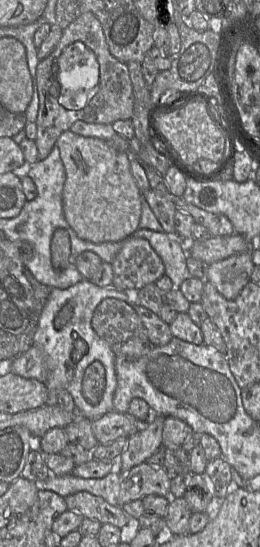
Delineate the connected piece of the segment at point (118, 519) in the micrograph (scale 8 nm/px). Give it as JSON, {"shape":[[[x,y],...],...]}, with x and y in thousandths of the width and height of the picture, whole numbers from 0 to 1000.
{"shape":[[[331,898],[250,909],[250,918],[265,932],[312,940],[323,947],[365,949],[388,958],[419,956],[465,967],[496,952],[496,943],[465,925],[427,923],[396,910]]]}

